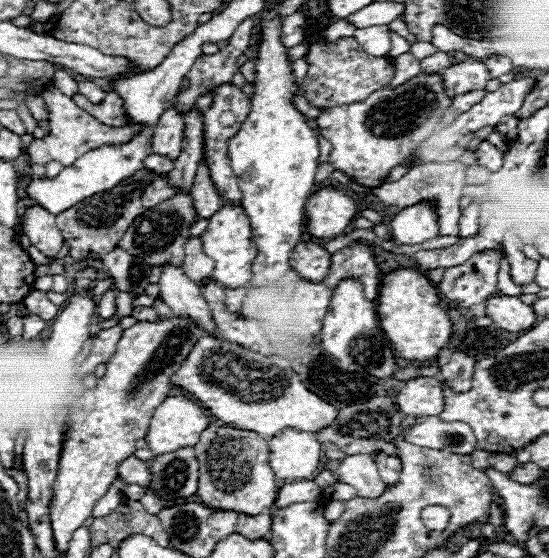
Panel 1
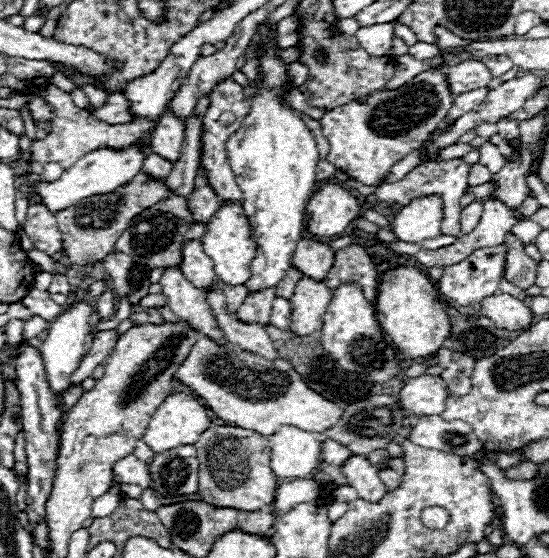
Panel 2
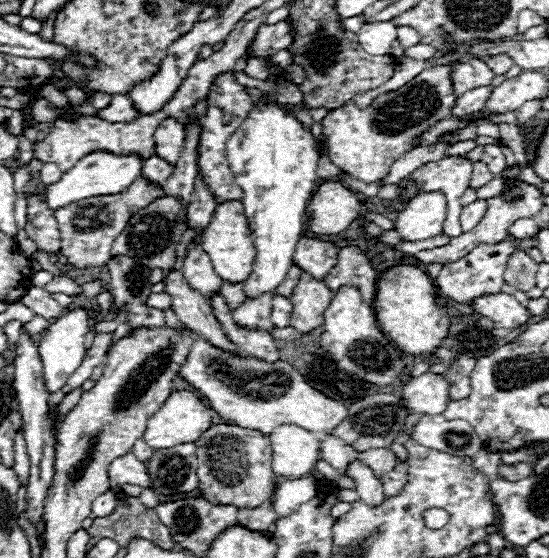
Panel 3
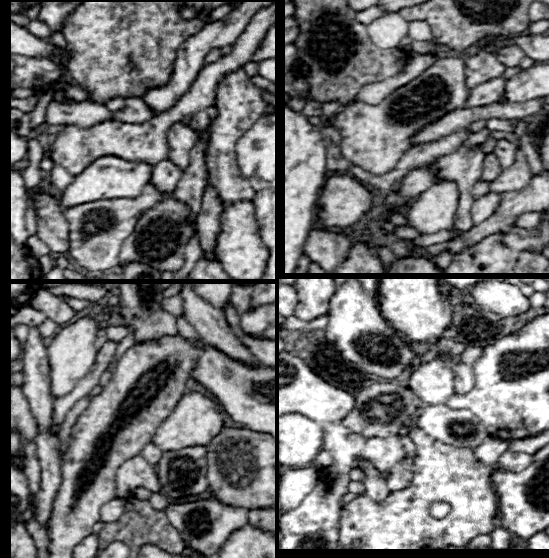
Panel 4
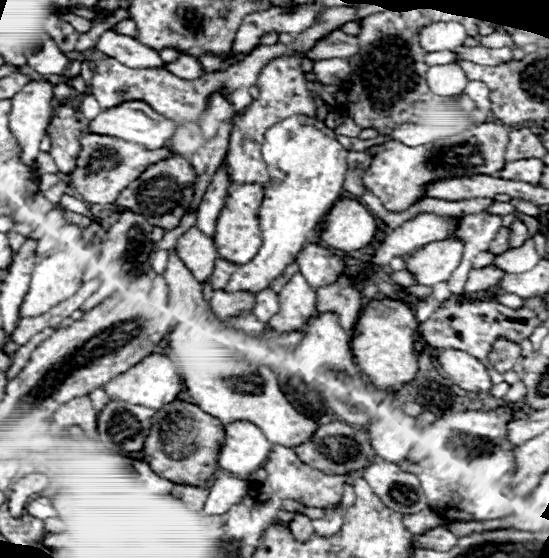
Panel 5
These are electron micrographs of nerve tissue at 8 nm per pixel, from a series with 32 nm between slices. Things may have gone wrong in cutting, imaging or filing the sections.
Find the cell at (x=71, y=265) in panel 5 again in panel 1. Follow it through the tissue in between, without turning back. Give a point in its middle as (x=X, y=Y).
(x=73, y=326)

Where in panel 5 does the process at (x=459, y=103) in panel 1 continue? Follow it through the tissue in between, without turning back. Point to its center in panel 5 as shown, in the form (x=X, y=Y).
(x=529, y=172)

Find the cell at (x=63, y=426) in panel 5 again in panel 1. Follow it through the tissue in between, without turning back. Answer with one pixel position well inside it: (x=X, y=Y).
(x=135, y=472)

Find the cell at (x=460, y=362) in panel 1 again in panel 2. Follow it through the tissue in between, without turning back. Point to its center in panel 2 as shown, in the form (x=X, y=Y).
(x=458, y=374)

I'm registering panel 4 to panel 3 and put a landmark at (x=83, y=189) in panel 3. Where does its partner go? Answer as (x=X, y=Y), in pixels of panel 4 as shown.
(x=94, y=191)

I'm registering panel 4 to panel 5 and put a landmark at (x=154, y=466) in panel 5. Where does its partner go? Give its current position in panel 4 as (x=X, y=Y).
(x=224, y=498)

